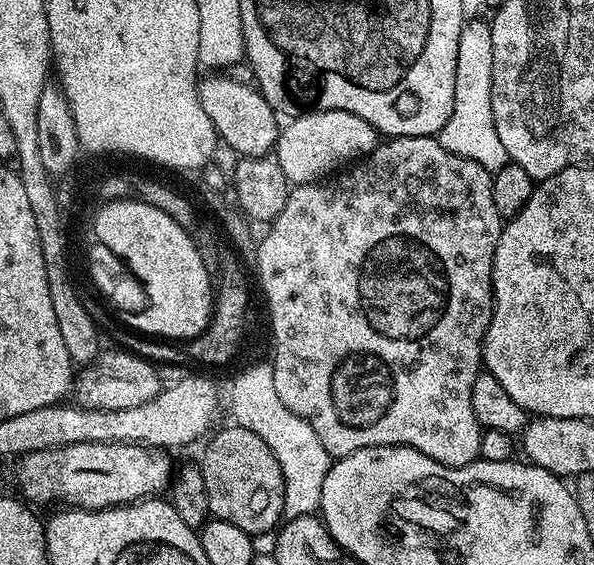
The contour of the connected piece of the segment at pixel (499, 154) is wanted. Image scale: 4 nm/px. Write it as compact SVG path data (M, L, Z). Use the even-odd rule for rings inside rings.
M468 19L461 30L457 50L457 78L453 90L453 114L449 122L437 134L437 139L445 150L458 156L469 158L492 174L498 172L509 162L508 152L497 135L493 122L491 105L491 83L493 82L493 34L486 19Z

